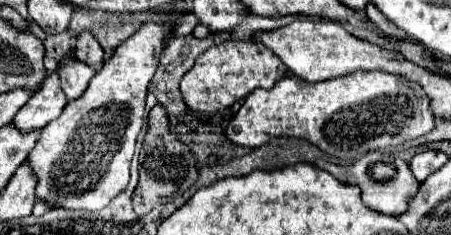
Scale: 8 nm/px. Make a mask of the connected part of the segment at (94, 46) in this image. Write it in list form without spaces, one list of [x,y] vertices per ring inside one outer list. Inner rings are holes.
[[[83,31],[83,33],[79,33],[79,35],[75,37],[75,47],[73,47],[73,51],[75,51],[75,57],[77,57],[79,61],[87,63],[87,65],[99,65],[99,63],[103,61],[103,57],[105,57],[99,41],[97,41],[95,35],[89,33],[89,31]]]

